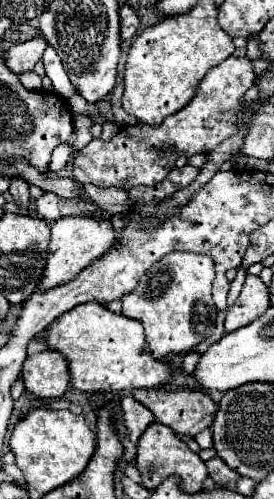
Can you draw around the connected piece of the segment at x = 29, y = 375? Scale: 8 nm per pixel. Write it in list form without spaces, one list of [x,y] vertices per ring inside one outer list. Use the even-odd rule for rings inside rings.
[[[44,350],[28,356],[22,366],[26,390],[38,398],[58,398],[70,386],[70,368],[62,352]]]

